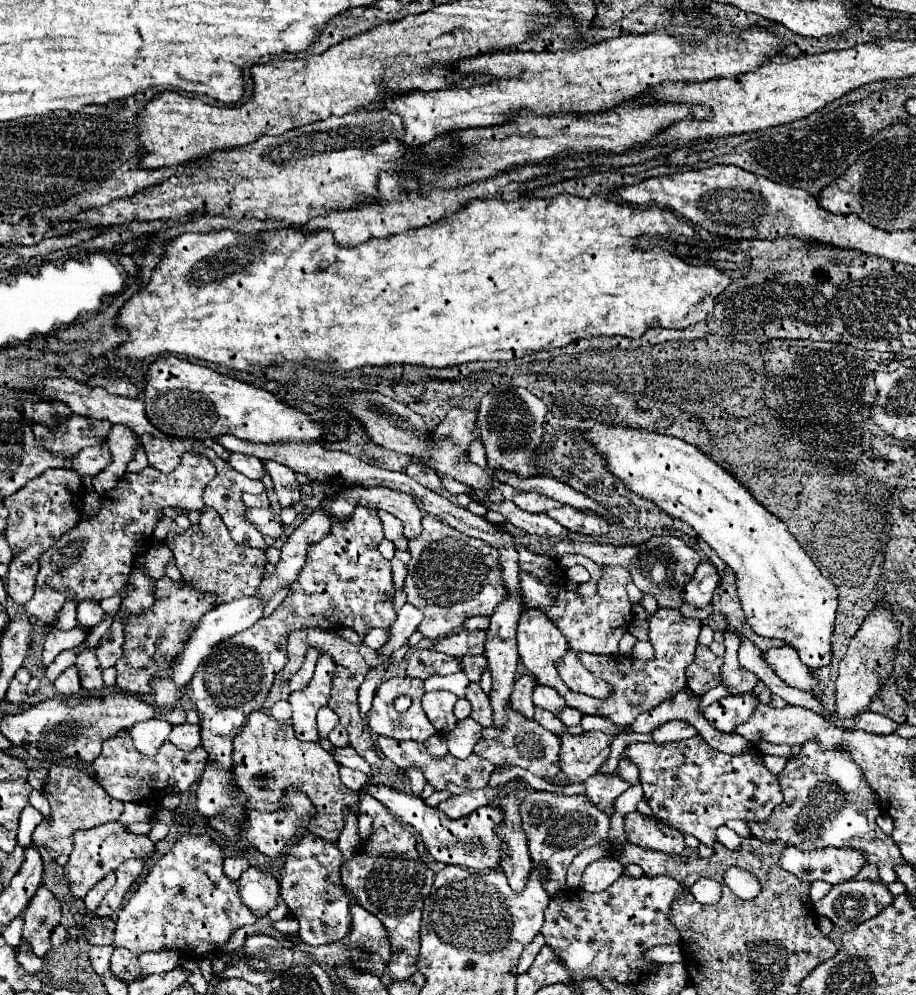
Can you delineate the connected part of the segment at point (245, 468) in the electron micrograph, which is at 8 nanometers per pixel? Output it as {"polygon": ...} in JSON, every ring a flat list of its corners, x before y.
{"polygon":[[232,453,230,465,250,479,260,481,264,477,264,463,258,457,242,457,242,453]]}

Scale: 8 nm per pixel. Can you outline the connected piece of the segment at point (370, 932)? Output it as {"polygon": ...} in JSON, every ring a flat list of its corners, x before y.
{"polygon":[[352,905,350,909,352,913,352,933,350,933,350,941,342,941,342,945,322,945,322,947,310,947,306,943,300,941,298,935,288,935,296,949,304,951,304,953,310,953,312,959,318,963,318,965,334,965,334,961,338,961,338,957,350,957,350,961,354,961,354,965,358,965,360,969,366,969,374,975,382,975,384,969,386,969,386,963,390,961,392,957,392,945,390,945,390,935,386,931,386,927,382,925,382,921,378,921,376,915,368,913,366,909,362,909,360,905]]}

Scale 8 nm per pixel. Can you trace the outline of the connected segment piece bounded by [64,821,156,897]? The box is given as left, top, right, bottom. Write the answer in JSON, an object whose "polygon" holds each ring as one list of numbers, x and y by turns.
{"polygon":[[110,821,110,823,94,827,94,829,78,831,78,833,74,833,74,849,70,853,70,861,64,865,64,873,70,881,70,891,74,893,74,897,84,897,92,889,92,885,96,885,108,873,114,873,128,859,142,857,144,861,148,861,154,855,154,851,156,851,154,841,150,841,144,835,140,837,140,835,130,833,118,821]]}

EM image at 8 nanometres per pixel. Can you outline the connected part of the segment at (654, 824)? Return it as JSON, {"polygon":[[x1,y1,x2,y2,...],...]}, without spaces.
{"polygon":[[634,811,624,817,624,825,626,825,628,843,632,845,672,855,680,855,686,849,684,835,678,833,676,829,670,829,656,817,646,817,640,811]]}

